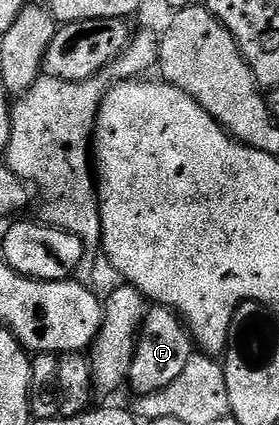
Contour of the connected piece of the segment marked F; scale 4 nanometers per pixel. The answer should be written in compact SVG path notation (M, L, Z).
M154 304L146 312L141 336L137 339L137 354L131 367L129 385L134 394L163 391L183 375L188 361L195 354L195 342L185 324L172 309Z

